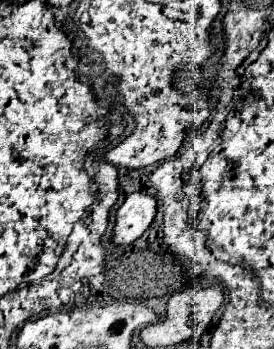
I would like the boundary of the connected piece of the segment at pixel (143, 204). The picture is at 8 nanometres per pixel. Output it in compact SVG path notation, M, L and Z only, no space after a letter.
M132 193L116 211L116 225L112 231L114 245L134 243L152 223L156 215L156 201L144 193Z

